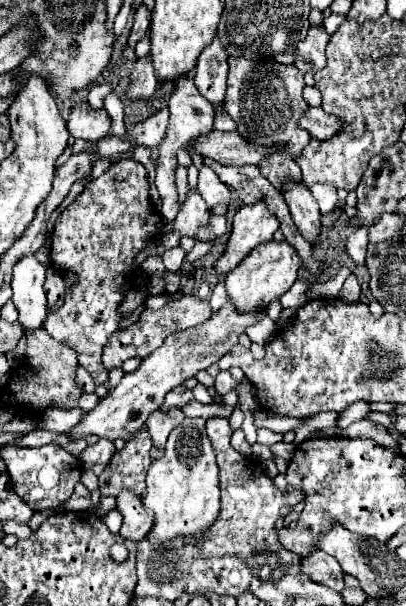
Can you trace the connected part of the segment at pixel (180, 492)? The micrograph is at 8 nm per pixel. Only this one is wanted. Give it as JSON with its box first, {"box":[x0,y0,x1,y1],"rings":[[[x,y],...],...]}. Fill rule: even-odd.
{"box":[142,418,220,544],"rings":[[[184,418],[166,442],[166,454],[152,462],[146,476],[146,494],[142,502],[154,512],[154,524],[146,536],[152,544],[166,544],[170,540],[196,540],[216,520],[220,512],[220,488],[216,456],[206,436],[204,418]]]}

